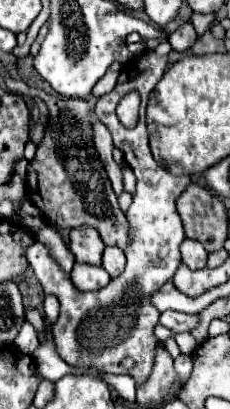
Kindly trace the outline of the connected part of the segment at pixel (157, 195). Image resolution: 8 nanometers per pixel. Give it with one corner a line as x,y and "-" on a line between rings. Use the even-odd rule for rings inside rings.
154,51
142,53
138,59
132,59
120,73
118,85
114,91
102,95
96,103
96,117
108,125
114,145
124,153
126,163
136,173
136,191
132,197
132,205
126,211
130,221
130,245
126,247
126,269
122,275
112,279
104,289
98,291
80,291
72,285
70,277
66,277
54,261
50,261
50,253
46,253
44,245
34,241
26,247
26,259
34,269
44,293
52,293
60,301
60,315
52,325
54,345
58,355
72,367
96,367
106,373
130,373
136,383
144,381
150,375
154,361
154,347
158,343
154,335
154,327
158,323
158,309
150,305
148,297
154,289
162,287
170,281
178,269
180,261
180,243
186,239
182,219
176,211
176,201
184,193
184,189
192,183
188,175
172,175
170,169
160,165
150,151
148,143
148,127
146,127
146,105
148,95
154,91
158,81
164,75
168,57
156,57
-
130,91
140,93
140,119
136,127
124,127
116,115
116,105
-
122,359
134,359
132,369
122,367

